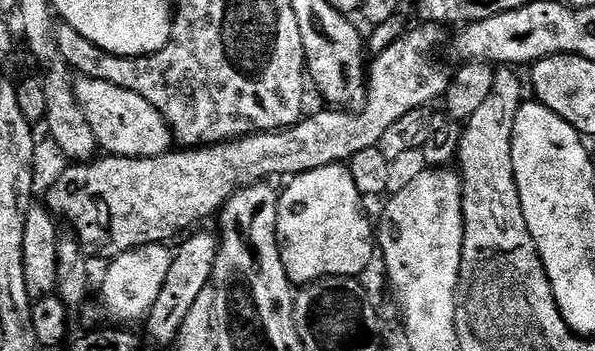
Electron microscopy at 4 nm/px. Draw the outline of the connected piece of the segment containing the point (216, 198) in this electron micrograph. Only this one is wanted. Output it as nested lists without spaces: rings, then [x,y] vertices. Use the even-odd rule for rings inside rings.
[[[425,22],[417,26],[373,57],[366,102],[357,110],[318,112],[315,116],[307,115],[291,128],[256,132],[225,144],[169,150],[154,157],[106,154],[103,160],[78,162],[63,176],[55,180],[53,177],[44,195],[45,207],[74,227],[73,235],[83,252],[95,252],[102,262],[109,262],[134,248],[166,244],[173,236],[189,233],[198,226],[193,224],[208,219],[213,212],[215,215],[240,188],[251,188],[274,178],[270,176],[293,178],[308,170],[320,170],[320,166],[346,164],[360,150],[376,148],[392,122],[400,122],[404,114],[445,97],[450,76],[430,57],[442,40],[443,29]]]

